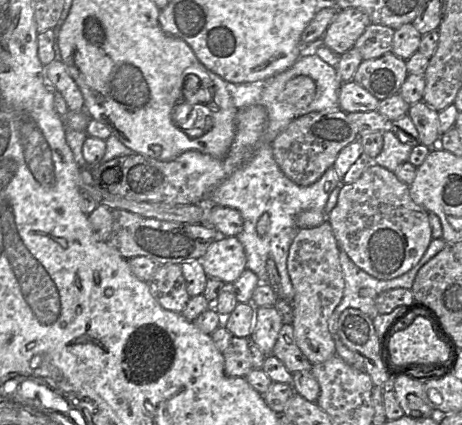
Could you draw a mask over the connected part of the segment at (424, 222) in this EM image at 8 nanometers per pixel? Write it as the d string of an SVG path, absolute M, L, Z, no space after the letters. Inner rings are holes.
M370 164L355 182L341 187L337 203L326 221L332 228L338 248L343 248L357 267L376 279L391 280L412 269L428 248L432 240L428 213L412 200L409 185L398 180L388 169Z

